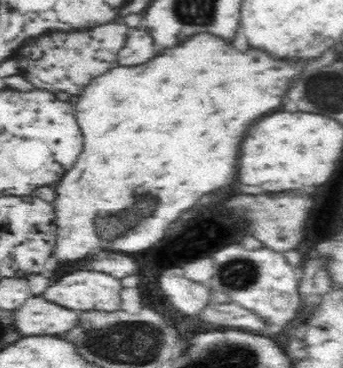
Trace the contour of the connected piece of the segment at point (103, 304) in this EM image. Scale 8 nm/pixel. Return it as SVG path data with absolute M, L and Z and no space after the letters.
M75 270L52 283L43 295L72 312L122 311L122 283L112 276L90 270Z

